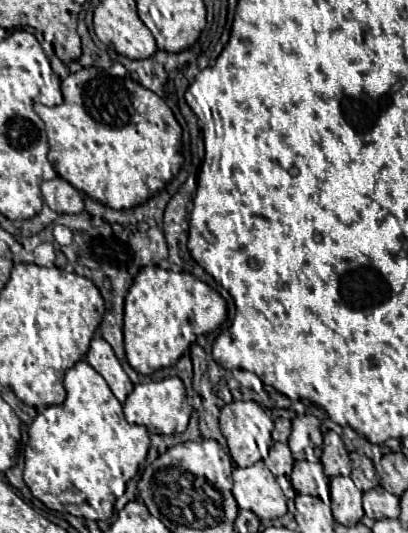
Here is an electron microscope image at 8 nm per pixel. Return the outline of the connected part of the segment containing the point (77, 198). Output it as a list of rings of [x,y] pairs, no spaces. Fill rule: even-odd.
[[[53,178],[41,184],[45,204],[57,214],[79,214],[83,210],[83,196],[63,178]]]

